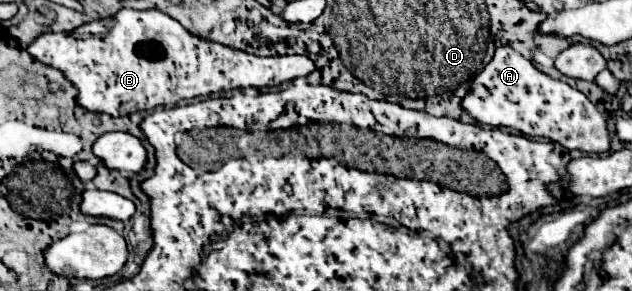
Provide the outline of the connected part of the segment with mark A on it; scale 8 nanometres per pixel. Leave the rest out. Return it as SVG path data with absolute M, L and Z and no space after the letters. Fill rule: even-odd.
M511 46L495 50L491 62L475 76L461 106L481 124L515 128L525 136L547 138L567 150L581 150L587 154L603 154L611 150L605 116L601 116L579 90L539 72Z

